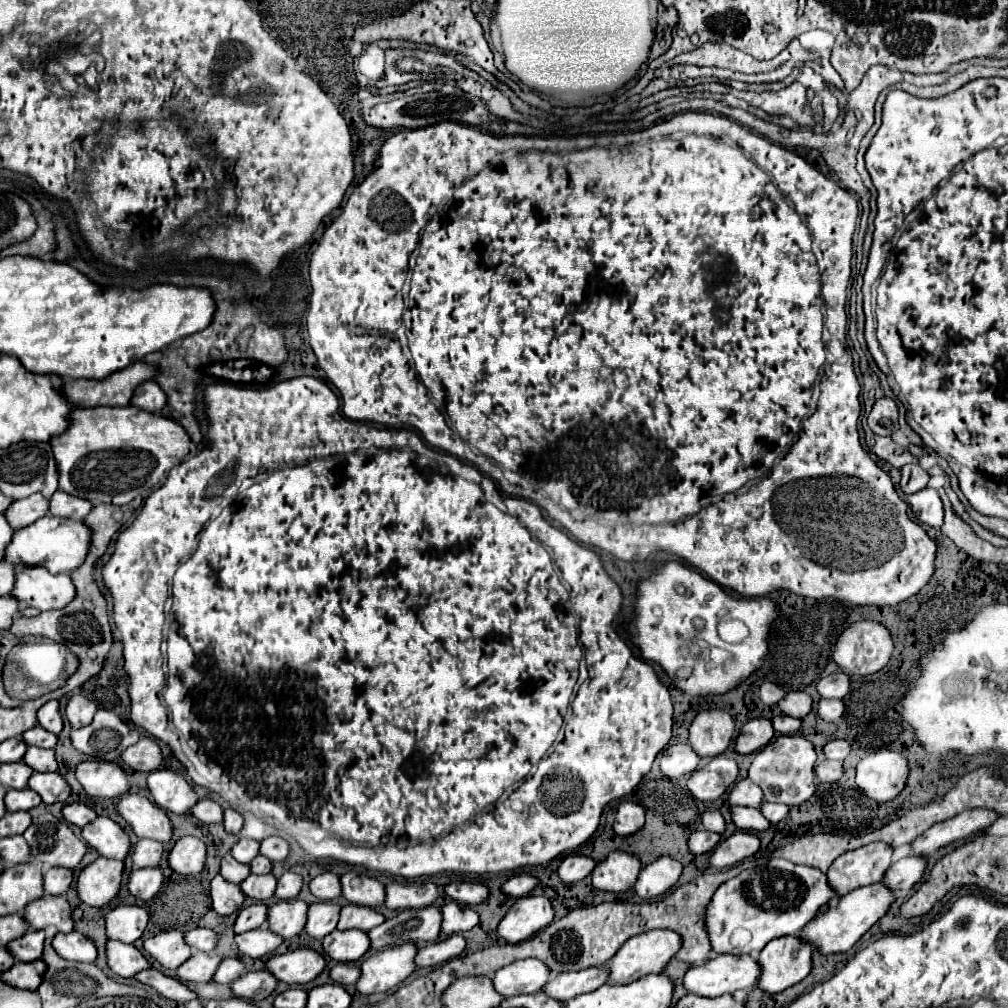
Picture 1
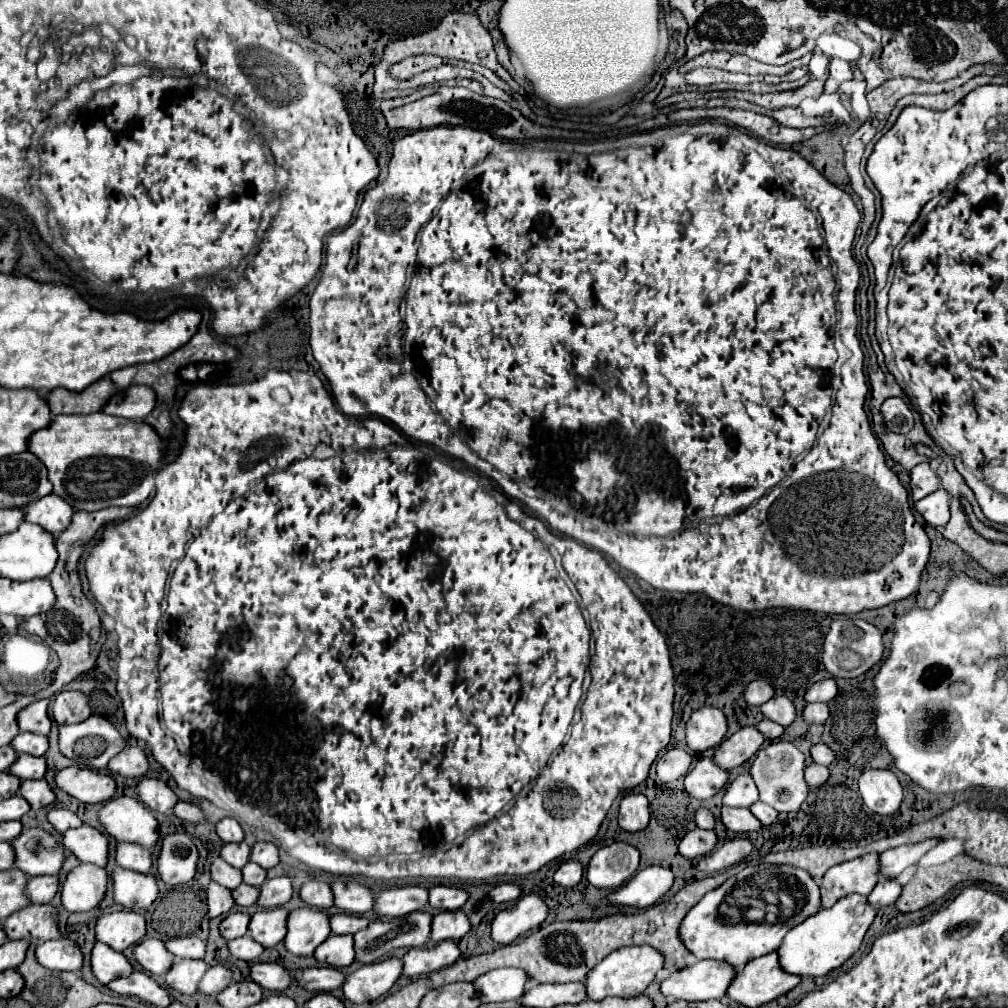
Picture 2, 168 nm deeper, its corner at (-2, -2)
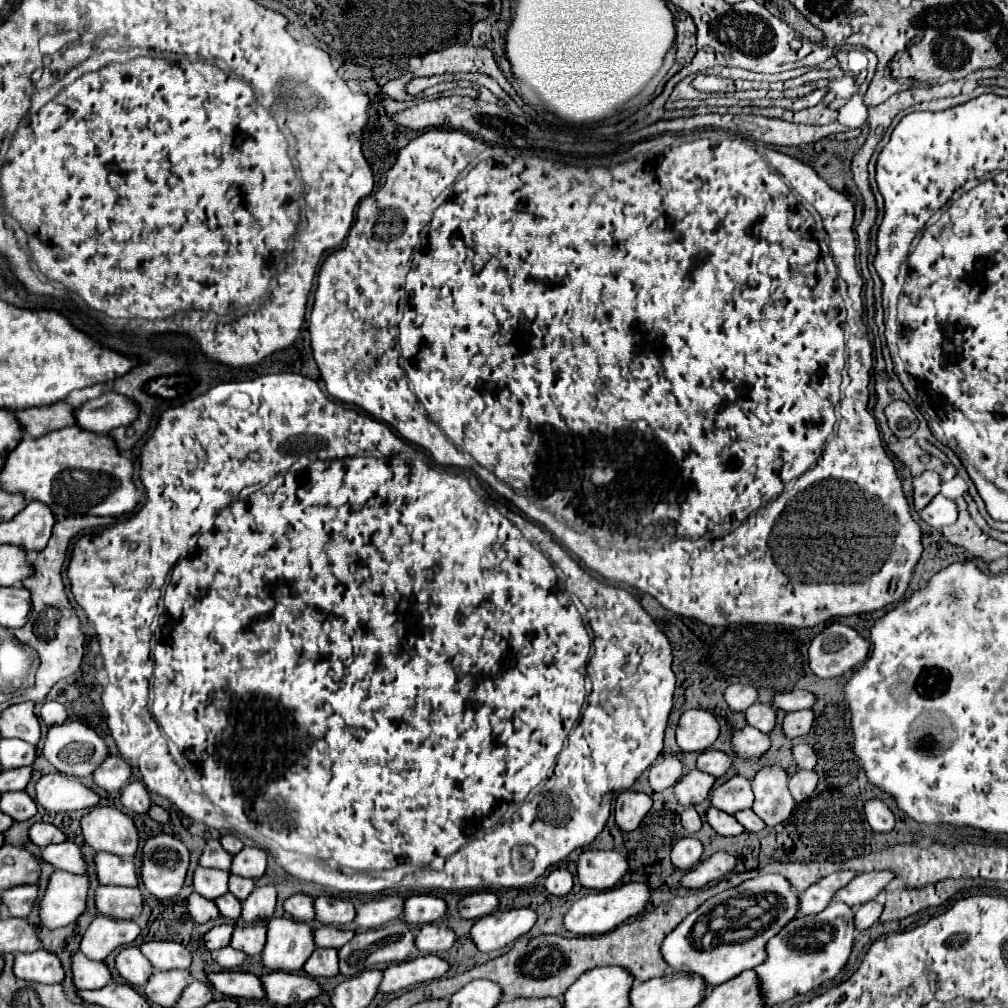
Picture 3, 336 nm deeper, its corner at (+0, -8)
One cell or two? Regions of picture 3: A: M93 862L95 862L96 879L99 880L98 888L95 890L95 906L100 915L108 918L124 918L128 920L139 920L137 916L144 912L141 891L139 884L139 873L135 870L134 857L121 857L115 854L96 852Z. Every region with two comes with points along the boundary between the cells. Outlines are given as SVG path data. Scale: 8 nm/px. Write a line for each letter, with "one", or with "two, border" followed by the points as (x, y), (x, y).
A: two, border (100, 885), (118, 885), (136, 887)

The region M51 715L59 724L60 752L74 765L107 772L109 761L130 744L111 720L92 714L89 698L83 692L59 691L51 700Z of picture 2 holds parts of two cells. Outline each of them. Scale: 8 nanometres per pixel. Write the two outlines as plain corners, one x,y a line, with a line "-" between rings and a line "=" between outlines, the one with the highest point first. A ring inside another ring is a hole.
59,691
51,700
51,715
59,725
79,724
92,715
89,698
80,691
=
92,714
79,724
59,725
59,748
63,757
72,760
74,765
106,771
109,761
122,752
129,740
125,740
111,720
101,715

